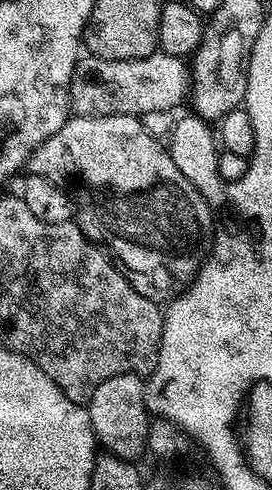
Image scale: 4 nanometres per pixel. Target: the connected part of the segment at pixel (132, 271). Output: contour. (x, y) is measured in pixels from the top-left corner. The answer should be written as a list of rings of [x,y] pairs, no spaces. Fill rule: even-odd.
[[[107,115],[107,116],[76,116],[65,120],[65,124],[60,127],[47,141],[36,147],[29,154],[27,162],[28,174],[47,177],[55,185],[65,188],[71,193],[73,205],[75,208],[75,222],[81,231],[98,247],[104,249],[109,258],[116,263],[119,273],[130,283],[143,297],[154,301],[168,301],[181,294],[186,287],[193,281],[197,270],[205,262],[205,256],[209,253],[209,248],[213,242],[213,232],[215,230],[215,215],[211,210],[210,200],[202,192],[198,191],[191,181],[181,172],[181,163],[173,160],[174,156],[167,150],[166,144],[160,138],[147,129],[143,129],[140,118],[136,115]]]

